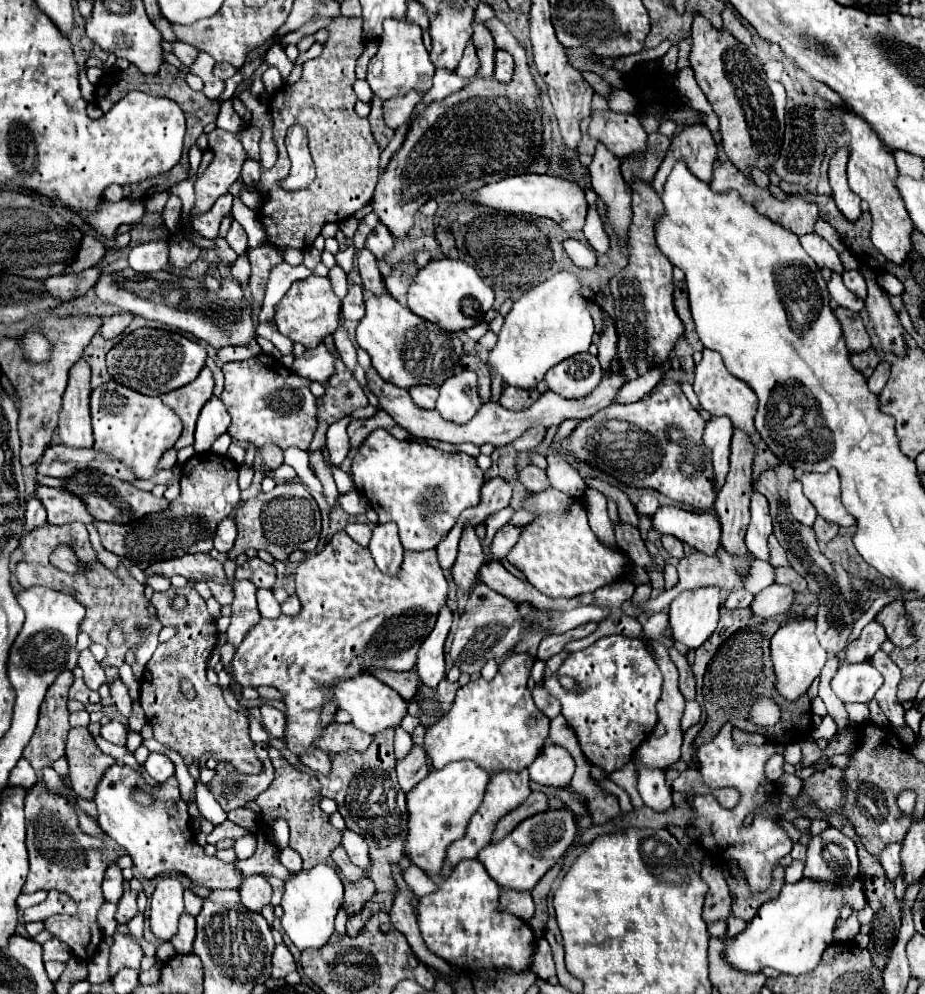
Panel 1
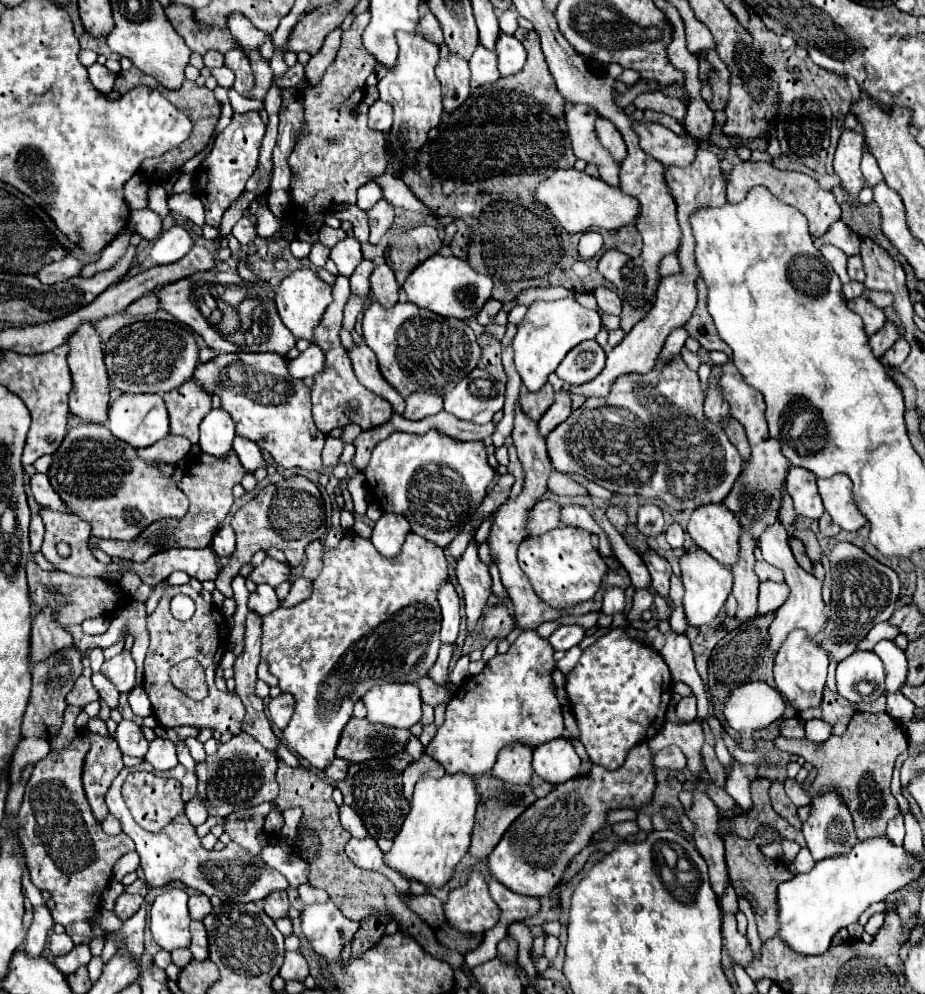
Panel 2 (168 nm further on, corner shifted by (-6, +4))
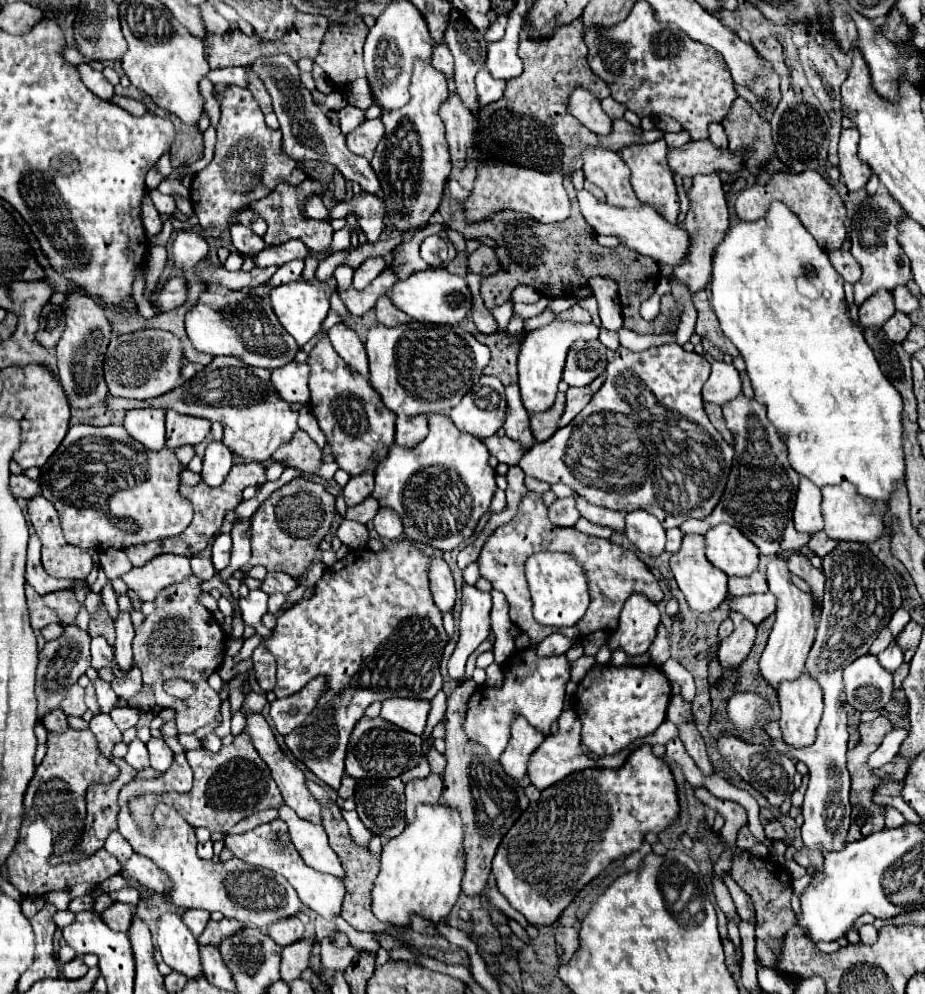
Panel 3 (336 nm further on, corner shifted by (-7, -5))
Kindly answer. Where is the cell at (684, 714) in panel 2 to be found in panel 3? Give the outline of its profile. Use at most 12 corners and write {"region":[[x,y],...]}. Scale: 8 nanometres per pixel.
{"region":[[672,658],[662,666],[670,682],[680,684],[682,698],[696,696],[692,674]]}

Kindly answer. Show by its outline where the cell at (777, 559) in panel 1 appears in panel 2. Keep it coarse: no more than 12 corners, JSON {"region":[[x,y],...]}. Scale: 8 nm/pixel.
{"region":[[791,539],[791,551],[807,573],[813,571],[813,563],[805,553],[799,539]]}

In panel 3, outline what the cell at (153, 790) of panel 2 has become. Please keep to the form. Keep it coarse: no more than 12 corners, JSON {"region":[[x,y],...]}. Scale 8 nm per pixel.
{"region":[[248,734],[212,754],[188,750],[188,794],[142,794],[130,814],[144,836],[168,802],[194,828],[226,834],[284,798]]}

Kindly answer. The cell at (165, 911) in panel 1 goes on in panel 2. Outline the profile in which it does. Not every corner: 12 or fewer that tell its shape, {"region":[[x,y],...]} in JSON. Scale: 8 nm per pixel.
{"region":[[163,891],[149,911],[161,949],[191,945],[187,893]]}

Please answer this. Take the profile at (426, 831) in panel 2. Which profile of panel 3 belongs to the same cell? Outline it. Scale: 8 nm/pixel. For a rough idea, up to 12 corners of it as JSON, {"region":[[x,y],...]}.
{"region":[[416,806],[382,850],[372,912],[446,920],[466,862],[460,812]]}

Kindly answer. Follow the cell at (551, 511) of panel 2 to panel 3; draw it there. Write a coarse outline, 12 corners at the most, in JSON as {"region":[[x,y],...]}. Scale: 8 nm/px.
{"region":[[574,496],[556,500],[548,508],[554,526],[574,526],[580,518]]}

